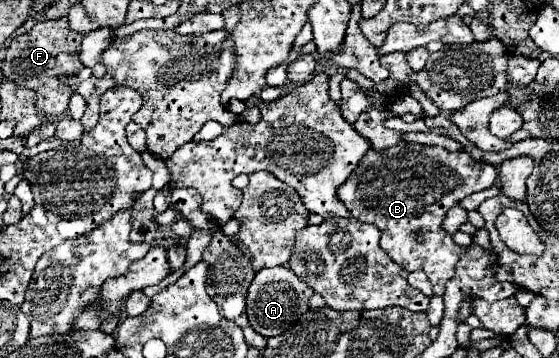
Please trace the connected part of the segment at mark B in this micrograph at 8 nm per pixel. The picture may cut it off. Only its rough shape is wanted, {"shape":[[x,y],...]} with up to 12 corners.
{"shape":[[369,150],[337,198],[443,296],[465,250],[449,204],[491,188],[469,154]]}

